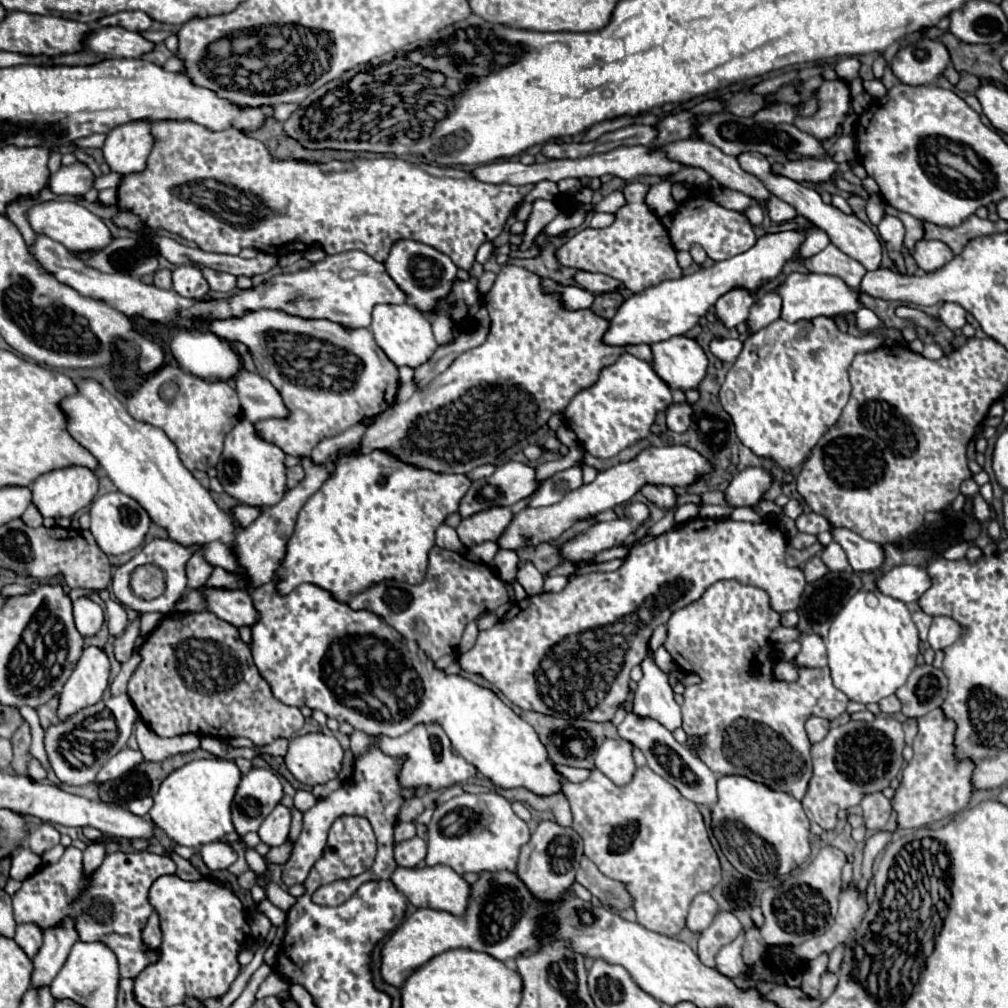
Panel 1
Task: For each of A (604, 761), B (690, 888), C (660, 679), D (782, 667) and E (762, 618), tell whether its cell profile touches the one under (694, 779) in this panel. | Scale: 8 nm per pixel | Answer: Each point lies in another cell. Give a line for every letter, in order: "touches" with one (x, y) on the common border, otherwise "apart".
A: touches (627, 740)
B: touches (672, 785)
C: touches (653, 719)
D: apart
E: touches (707, 765)

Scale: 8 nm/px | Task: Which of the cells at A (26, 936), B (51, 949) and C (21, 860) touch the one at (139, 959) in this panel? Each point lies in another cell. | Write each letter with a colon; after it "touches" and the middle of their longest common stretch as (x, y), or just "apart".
A: touches (31, 922)
B: touches (56, 922)
C: touches (33, 873)

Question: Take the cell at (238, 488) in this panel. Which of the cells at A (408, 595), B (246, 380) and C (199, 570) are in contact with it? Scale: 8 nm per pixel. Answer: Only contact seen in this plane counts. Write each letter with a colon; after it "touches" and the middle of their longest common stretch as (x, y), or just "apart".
A: apart
B: touches (247, 419)
C: apart

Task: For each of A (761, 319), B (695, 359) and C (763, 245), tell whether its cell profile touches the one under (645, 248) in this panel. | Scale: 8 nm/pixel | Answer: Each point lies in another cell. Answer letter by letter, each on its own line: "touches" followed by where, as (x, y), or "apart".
A: apart
B: apart
C: touches (655, 285)

